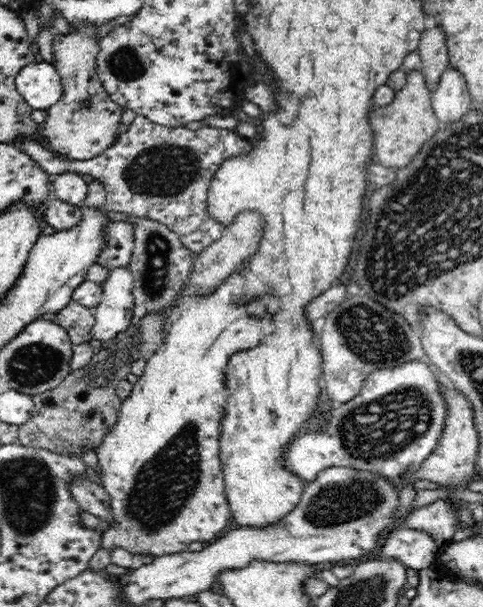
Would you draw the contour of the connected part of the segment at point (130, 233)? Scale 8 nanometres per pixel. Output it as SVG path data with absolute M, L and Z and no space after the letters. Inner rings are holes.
M128 220L109 223L106 226L106 242L97 263L109 269L128 267L135 242L134 224Z

